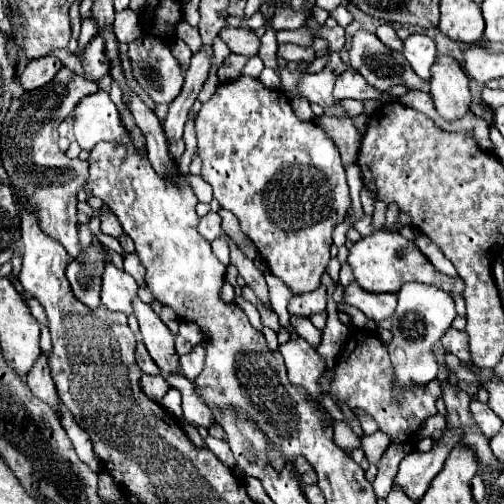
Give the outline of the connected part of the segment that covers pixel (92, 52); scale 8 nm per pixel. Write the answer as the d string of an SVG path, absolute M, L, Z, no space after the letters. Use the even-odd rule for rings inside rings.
M101 36L93 38L93 42L85 48L85 52L81 56L81 64L83 64L83 70L93 80L99 80L103 74L109 74L111 60L107 58L107 52L105 52L105 38L101 38Z

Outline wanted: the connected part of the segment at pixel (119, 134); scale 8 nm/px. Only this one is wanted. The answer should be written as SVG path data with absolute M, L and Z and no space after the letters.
M103 90L81 98L71 118L75 140L83 150L91 150L99 142L127 142L117 106Z

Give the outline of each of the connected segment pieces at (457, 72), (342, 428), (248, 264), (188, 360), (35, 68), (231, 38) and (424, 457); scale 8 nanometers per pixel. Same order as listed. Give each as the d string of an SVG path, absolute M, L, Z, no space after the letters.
M439 56L431 68L431 74L429 94L435 100L437 112L447 120L467 114L471 108L471 92L469 78L461 64L451 56Z
M335 420L334 442L343 450L349 448L361 448L361 437L358 437L345 422Z
M229 240L229 248L231 248L231 264L237 266L239 274L241 274L243 280L255 290L257 298L259 298L263 304L271 306L271 302L269 302L269 290L267 290L263 272L259 272L259 270L253 266L253 262L251 262L249 258L245 258L245 254L241 254L241 250L239 250L231 240Z
M207 341L201 342L200 346L200 354L192 351L187 354L187 356L183 356L181 358L181 366L183 366L183 372L185 372L185 376L189 378L189 380L193 380L193 378L197 378L197 374L202 372L205 361L205 352L206 352Z
M45 56L29 62L19 70L19 82L25 90L35 90L53 80L53 76L63 68L63 62L55 56Z
M225 28L221 30L221 40L231 48L231 52L243 54L247 58L257 56L259 52L259 36L247 28Z
M449 428L433 444L433 448L429 452L413 450L411 454L407 454L399 464L395 484L403 486L403 490L409 494L409 498L421 500L423 494L427 492L431 480L441 472L453 446L459 444L461 436L463 436L461 428Z

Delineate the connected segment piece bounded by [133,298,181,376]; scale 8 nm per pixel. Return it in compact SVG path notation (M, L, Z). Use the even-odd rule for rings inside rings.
M139 298L133 300L133 308L135 308L135 316L139 320L139 330L143 334L143 344L149 350L153 362L161 368L161 372L165 376L179 374L181 372L179 356L175 352L173 334L169 332L169 328L161 322L161 318L153 312L153 308L145 302L141 302Z

